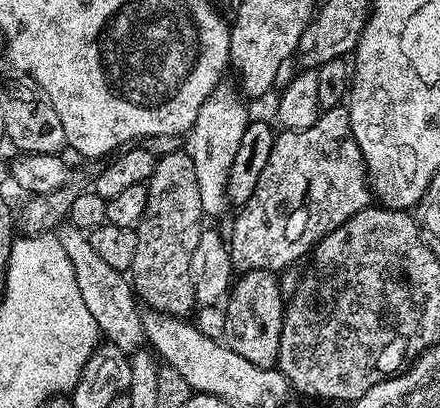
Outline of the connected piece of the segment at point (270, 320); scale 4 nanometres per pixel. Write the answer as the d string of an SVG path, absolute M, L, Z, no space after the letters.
M252 269L234 280L223 305L226 313L224 340L257 367L274 368L277 363L287 304L286 294L281 294L281 289L283 285L278 274L269 273L266 269Z

